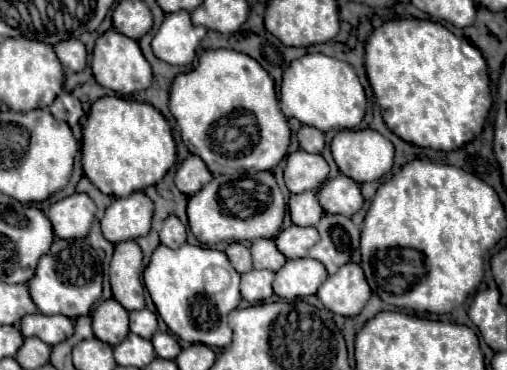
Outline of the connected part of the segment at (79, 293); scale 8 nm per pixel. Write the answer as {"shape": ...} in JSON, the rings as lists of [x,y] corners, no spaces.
{"shape":[[[55,238],[49,254],[45,254],[39,260],[35,276],[27,282],[31,298],[41,310],[41,314],[47,316],[63,314],[71,320],[89,314],[93,302],[101,296],[101,284],[103,284],[101,260],[85,238],[73,238],[73,240]]]}

